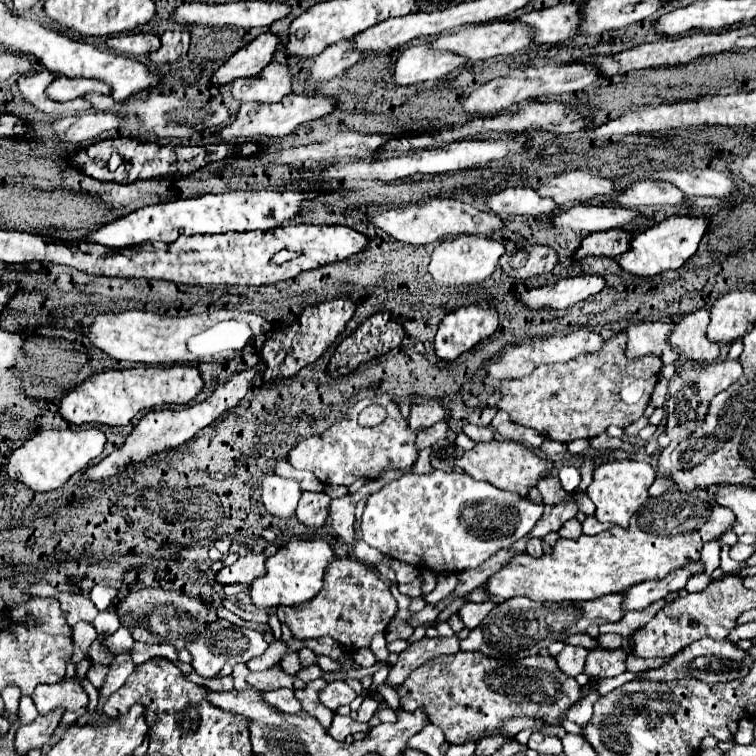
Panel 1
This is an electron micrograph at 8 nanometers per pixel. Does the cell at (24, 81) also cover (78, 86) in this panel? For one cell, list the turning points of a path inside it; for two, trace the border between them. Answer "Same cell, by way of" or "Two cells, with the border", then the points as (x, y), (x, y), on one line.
Two cells, with the border (56, 75), (56, 78), (45, 90), (47, 98), (60, 103), (82, 98)

